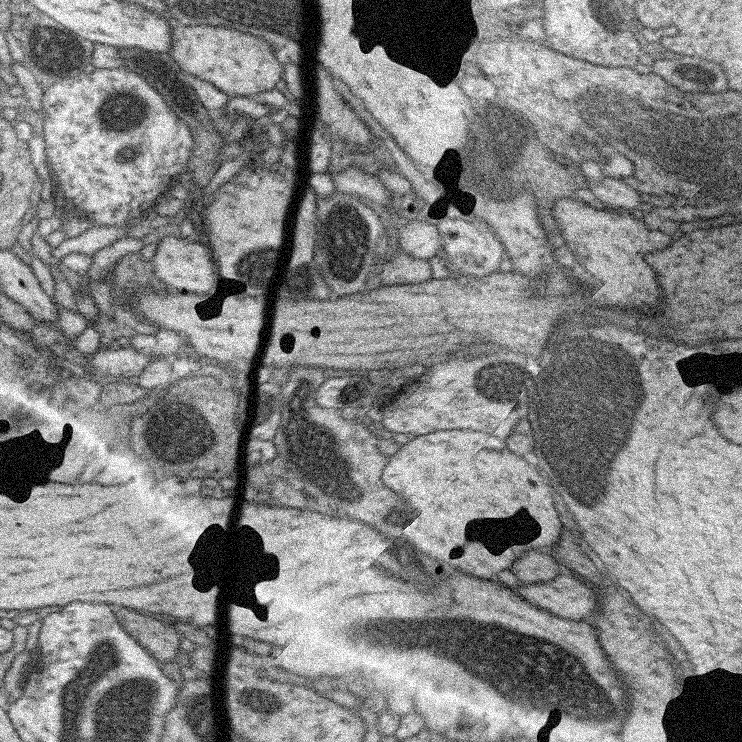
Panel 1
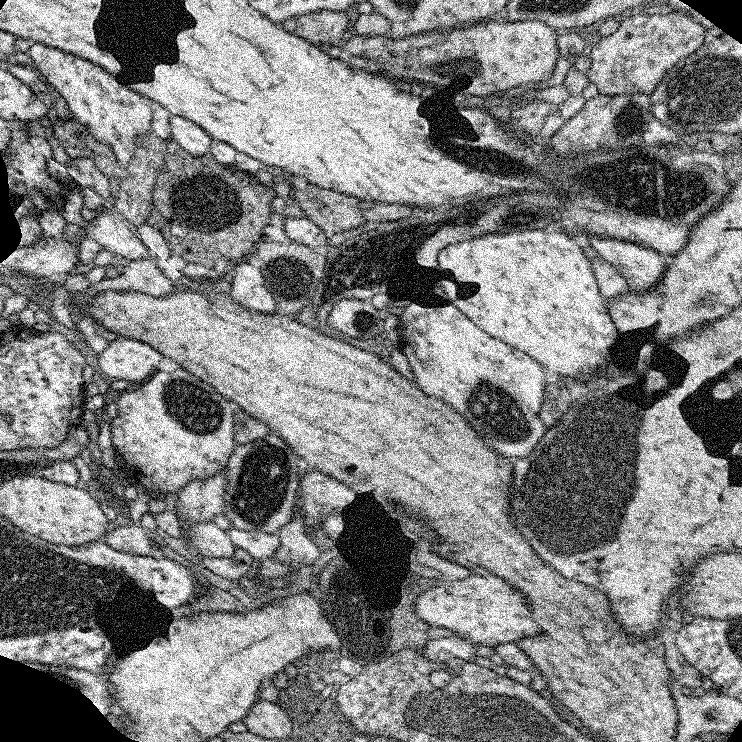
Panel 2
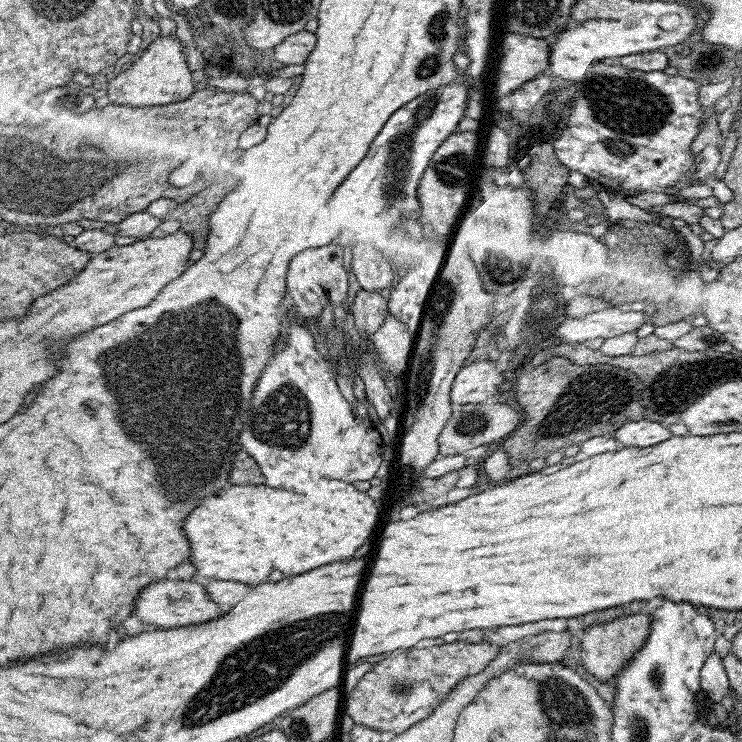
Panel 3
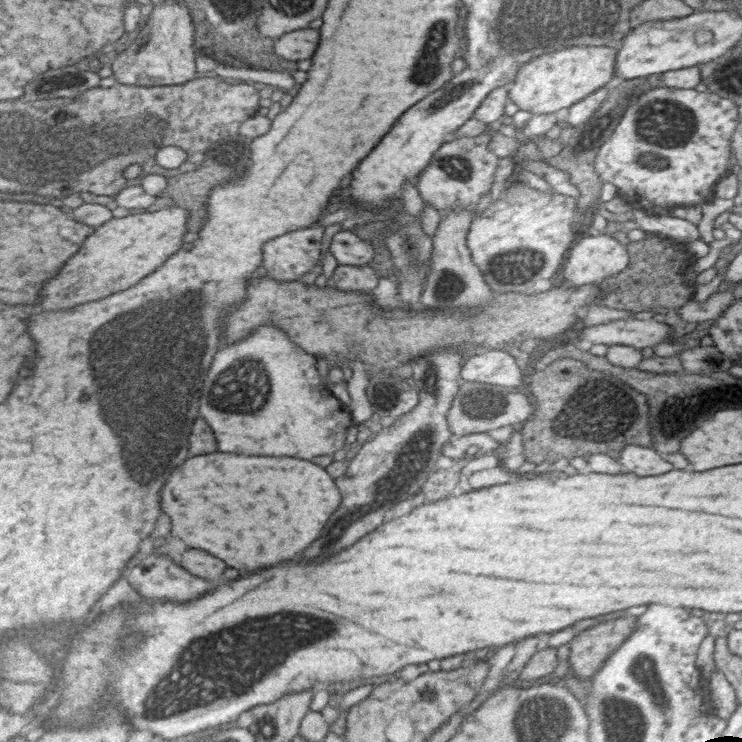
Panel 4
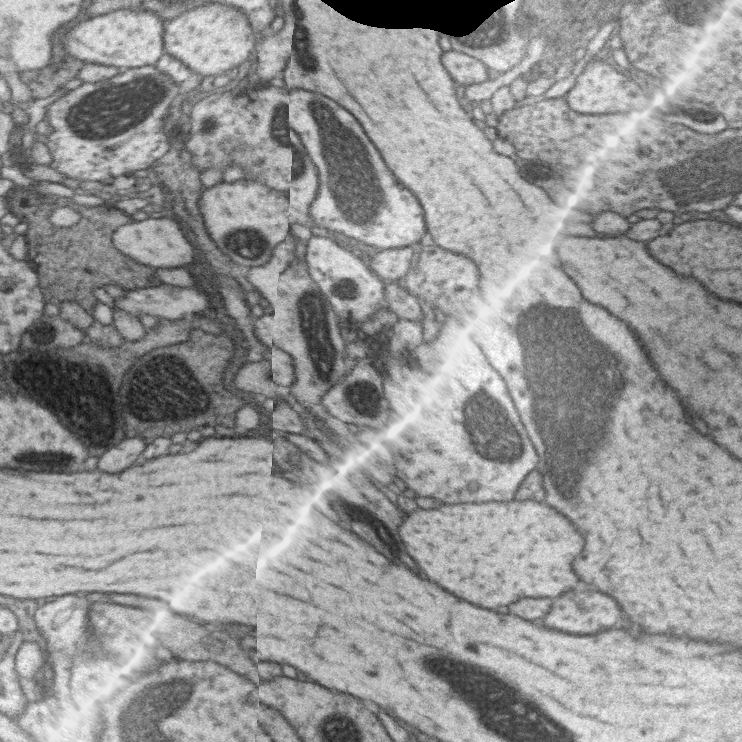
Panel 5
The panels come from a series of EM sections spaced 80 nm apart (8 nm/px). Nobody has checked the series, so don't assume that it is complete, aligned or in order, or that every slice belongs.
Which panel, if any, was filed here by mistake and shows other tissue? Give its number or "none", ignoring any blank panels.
none

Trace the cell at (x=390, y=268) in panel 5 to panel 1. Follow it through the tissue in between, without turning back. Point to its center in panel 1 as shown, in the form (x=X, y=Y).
(x=420, y=240)

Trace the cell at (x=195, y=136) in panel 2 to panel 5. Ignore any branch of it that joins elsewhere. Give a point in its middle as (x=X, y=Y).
(x=118, y=458)

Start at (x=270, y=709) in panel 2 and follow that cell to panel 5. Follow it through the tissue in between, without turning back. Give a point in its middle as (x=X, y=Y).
(x=467, y=71)

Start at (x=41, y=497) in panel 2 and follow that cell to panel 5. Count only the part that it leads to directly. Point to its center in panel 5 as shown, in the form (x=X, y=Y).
(x=214, y=39)

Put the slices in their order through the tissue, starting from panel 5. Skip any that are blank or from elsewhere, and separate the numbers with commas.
5, 3, 4, 1, 2

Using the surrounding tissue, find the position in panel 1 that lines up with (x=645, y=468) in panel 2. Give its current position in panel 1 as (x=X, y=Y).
(x=631, y=464)

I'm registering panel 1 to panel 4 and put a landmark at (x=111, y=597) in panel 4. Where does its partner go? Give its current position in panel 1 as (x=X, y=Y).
(x=641, y=611)

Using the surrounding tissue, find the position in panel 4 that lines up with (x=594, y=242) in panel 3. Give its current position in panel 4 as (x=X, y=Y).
(x=621, y=249)

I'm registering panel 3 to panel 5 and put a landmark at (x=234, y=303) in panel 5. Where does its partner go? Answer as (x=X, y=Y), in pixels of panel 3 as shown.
(x=514, y=338)

